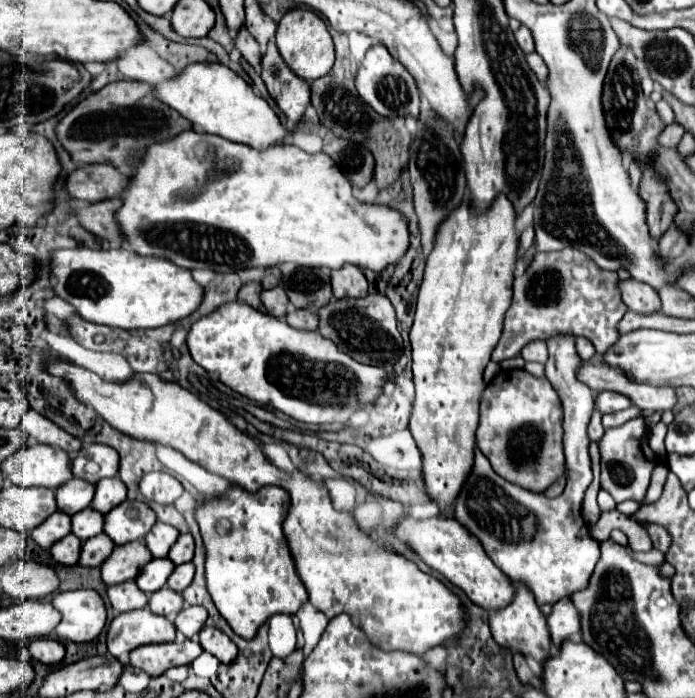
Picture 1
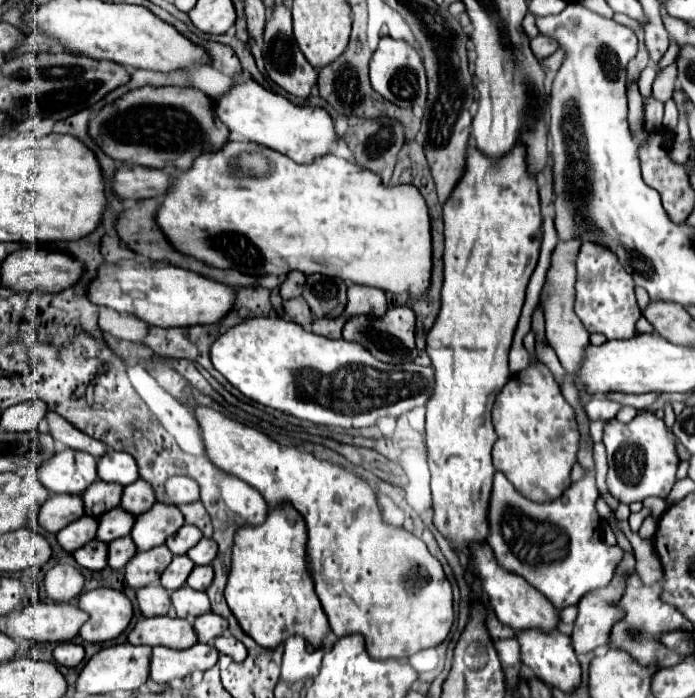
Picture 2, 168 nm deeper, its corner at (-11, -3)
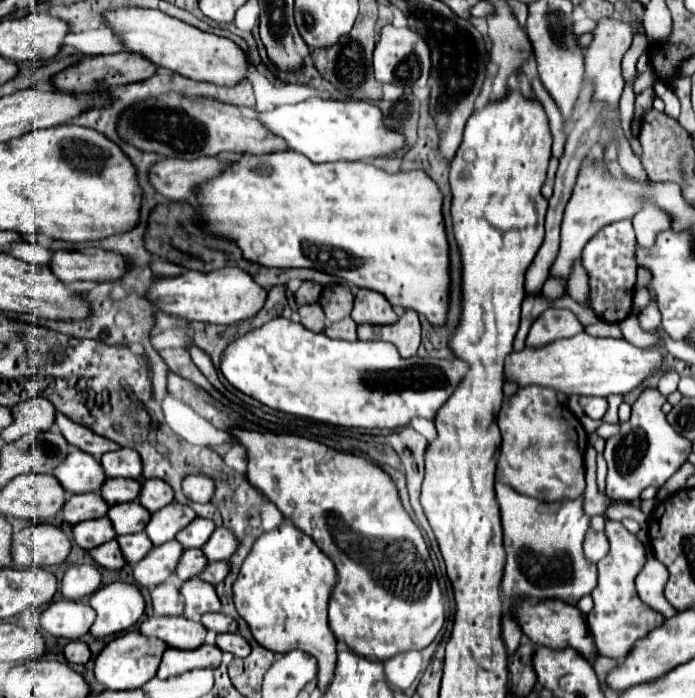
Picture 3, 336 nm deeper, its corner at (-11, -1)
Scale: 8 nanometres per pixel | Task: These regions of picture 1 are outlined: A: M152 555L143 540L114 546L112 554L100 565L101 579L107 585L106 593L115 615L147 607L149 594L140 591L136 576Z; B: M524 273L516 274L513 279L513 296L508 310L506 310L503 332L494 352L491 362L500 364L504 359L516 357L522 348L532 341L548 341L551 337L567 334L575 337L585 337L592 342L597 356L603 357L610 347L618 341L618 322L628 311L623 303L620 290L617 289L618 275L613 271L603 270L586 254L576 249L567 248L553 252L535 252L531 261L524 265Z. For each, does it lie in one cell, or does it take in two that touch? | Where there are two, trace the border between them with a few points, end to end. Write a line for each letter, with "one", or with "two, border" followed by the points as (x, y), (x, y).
A: two, border (134, 580), (124, 580), (107, 586)
B: one

